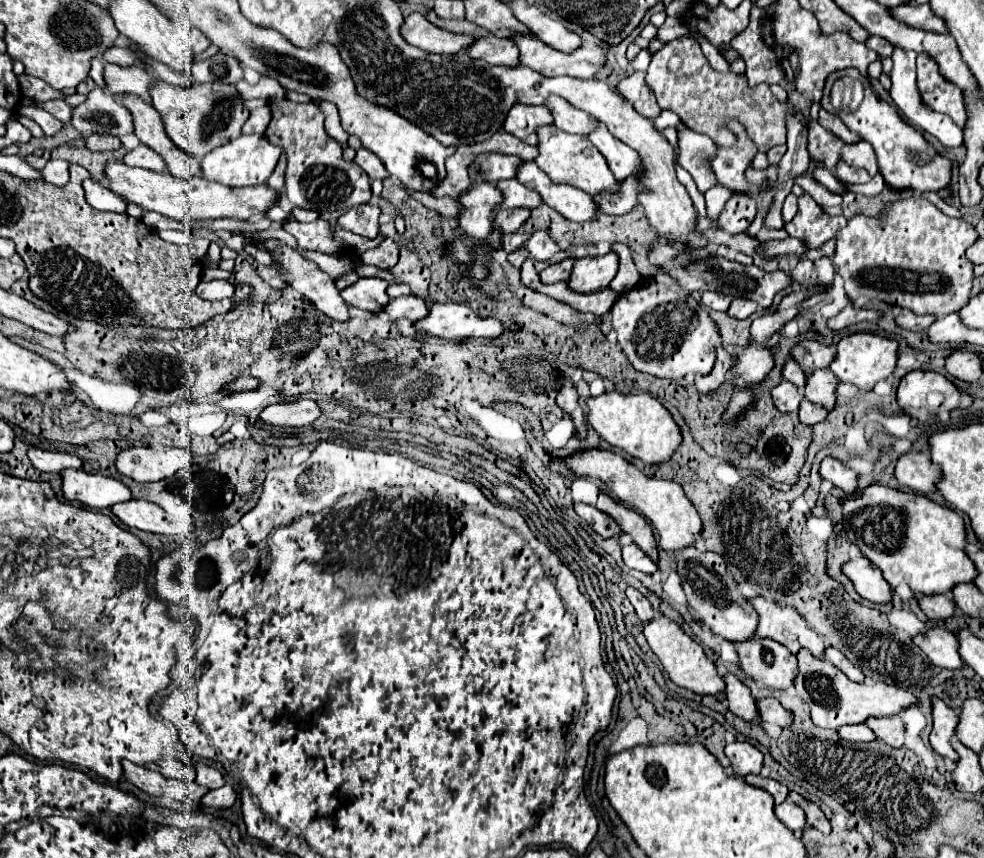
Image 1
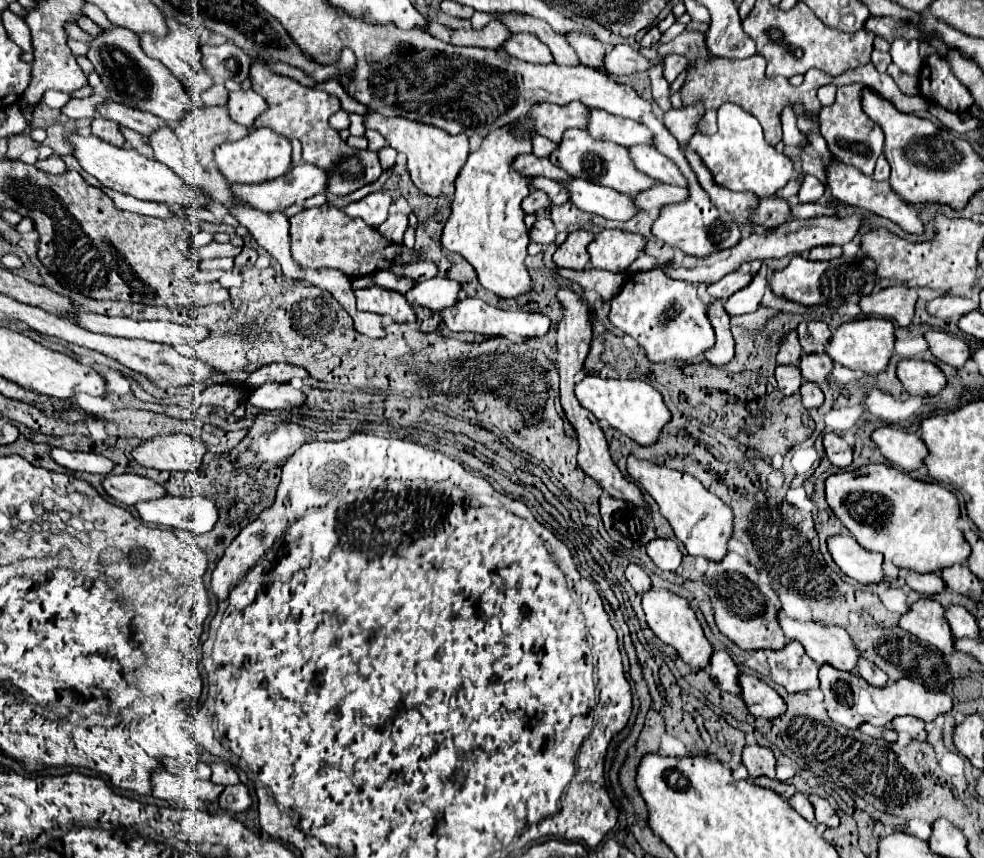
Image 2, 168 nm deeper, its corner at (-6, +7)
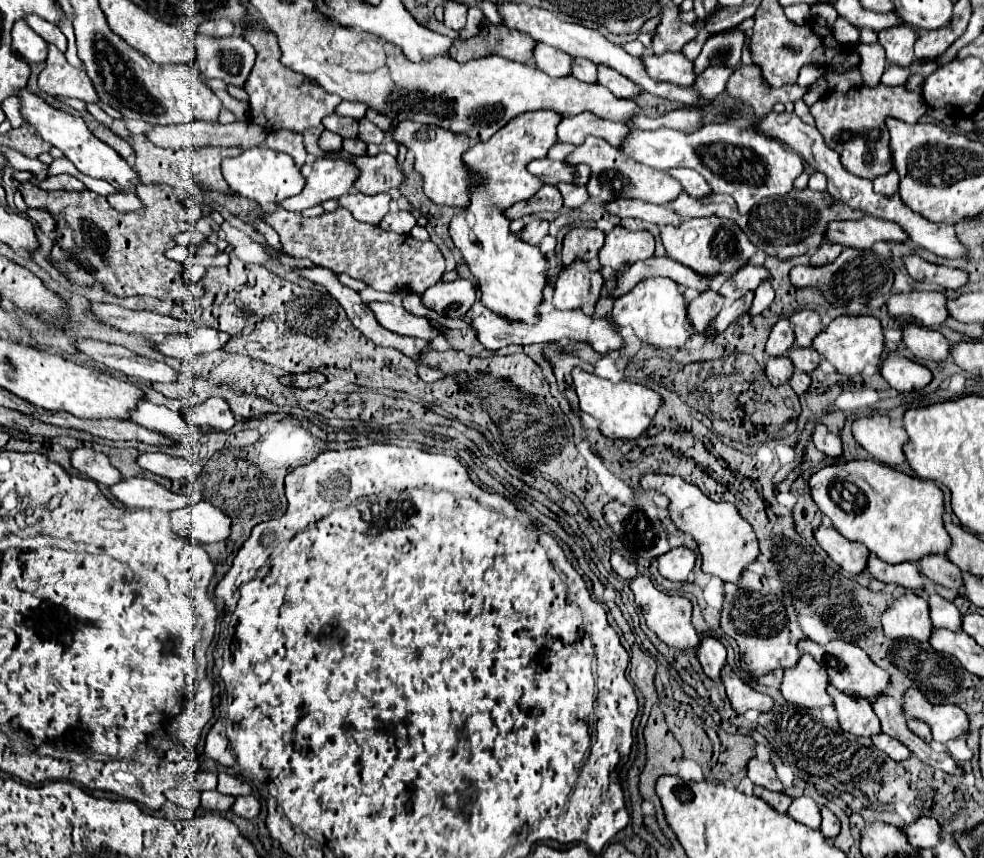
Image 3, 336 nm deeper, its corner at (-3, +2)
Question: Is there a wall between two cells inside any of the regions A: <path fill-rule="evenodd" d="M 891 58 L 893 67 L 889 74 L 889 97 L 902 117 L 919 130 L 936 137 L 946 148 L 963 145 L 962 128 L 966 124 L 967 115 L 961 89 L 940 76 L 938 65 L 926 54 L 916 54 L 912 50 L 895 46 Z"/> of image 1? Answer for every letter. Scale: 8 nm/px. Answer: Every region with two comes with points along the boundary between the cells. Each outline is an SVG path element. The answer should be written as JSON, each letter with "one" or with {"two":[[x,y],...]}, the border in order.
{"A":{"two":[[917,54],[916,86],[921,99],[934,111],[947,114],[961,128]]}}

